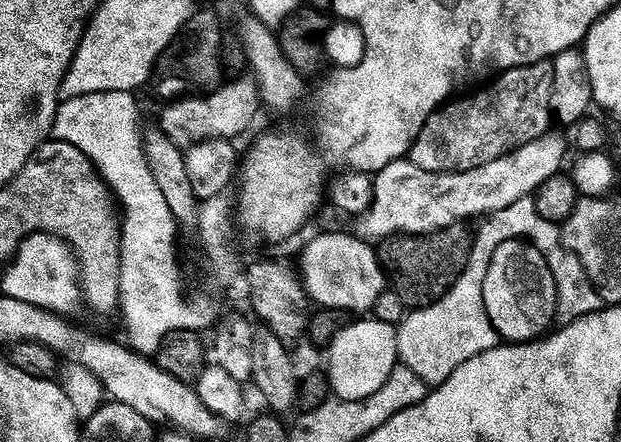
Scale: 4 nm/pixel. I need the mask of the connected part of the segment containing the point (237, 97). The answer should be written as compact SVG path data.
M238 76L226 81L215 90L194 94L170 101L161 110L161 122L159 129L166 134L176 146L188 148L202 142L208 138L228 138L236 139L236 134L241 134L253 122L253 117L257 114L257 109L262 109L261 91L258 89L256 81L249 76Z

